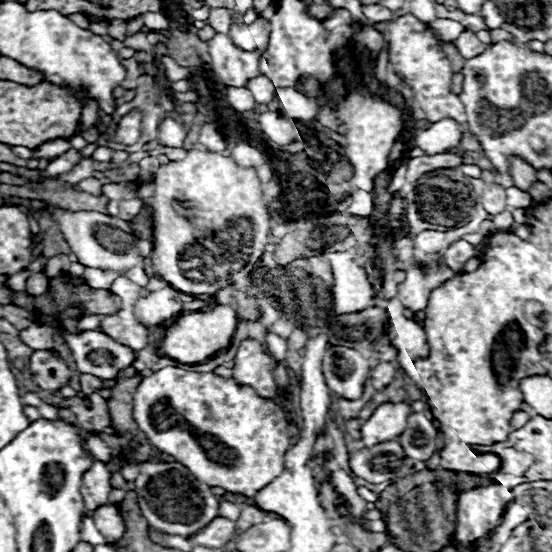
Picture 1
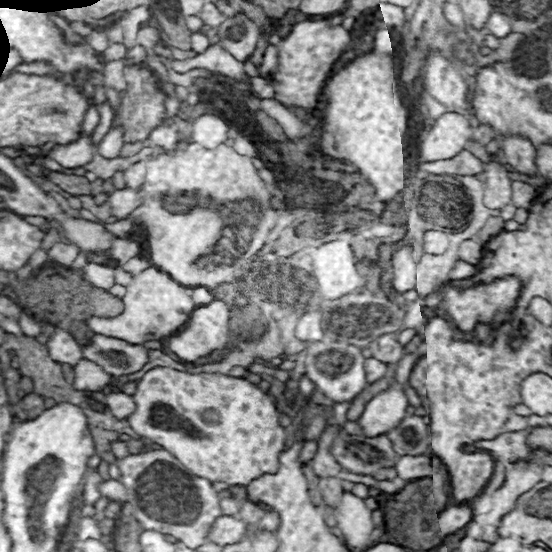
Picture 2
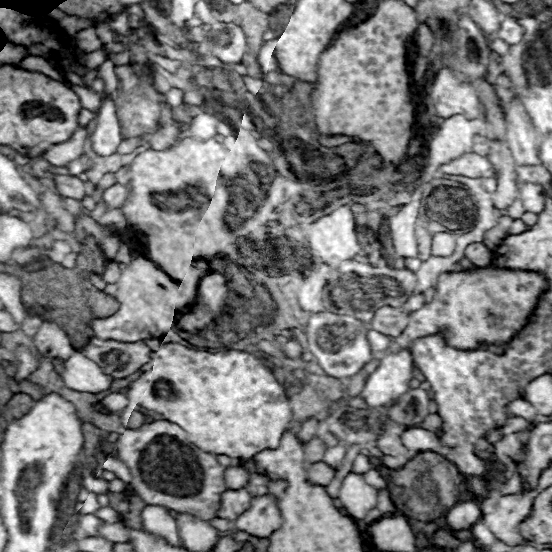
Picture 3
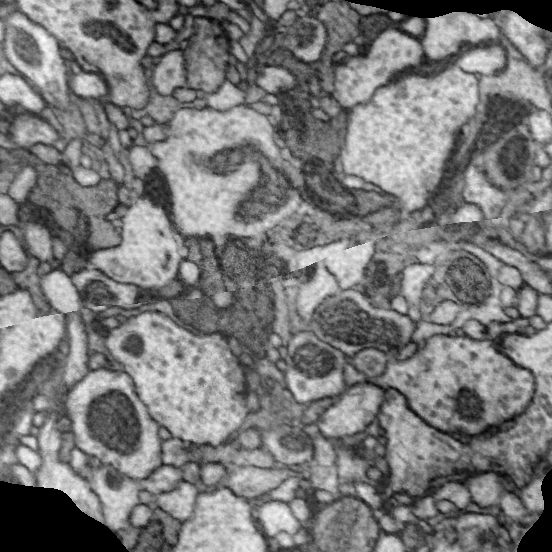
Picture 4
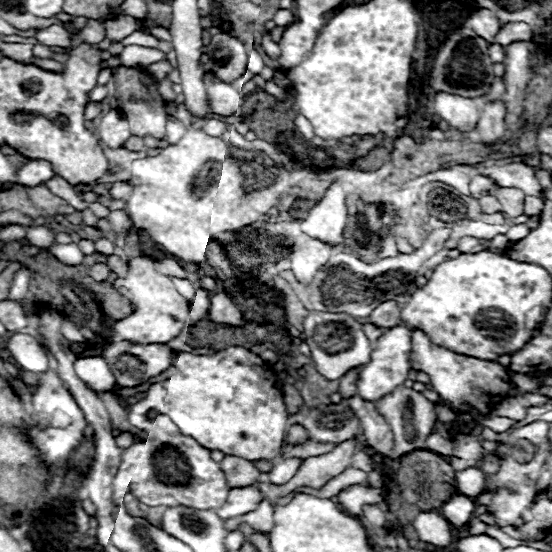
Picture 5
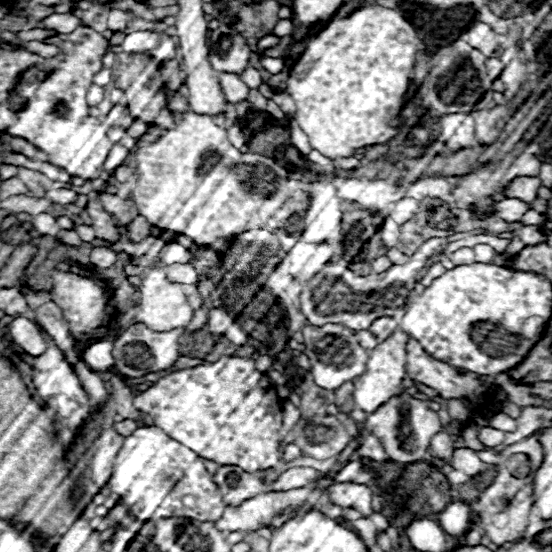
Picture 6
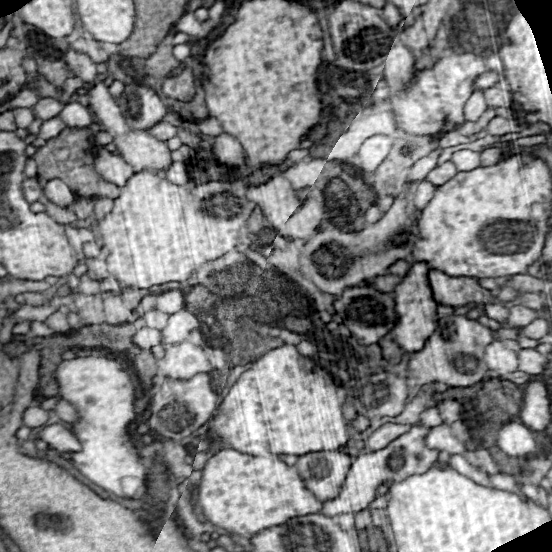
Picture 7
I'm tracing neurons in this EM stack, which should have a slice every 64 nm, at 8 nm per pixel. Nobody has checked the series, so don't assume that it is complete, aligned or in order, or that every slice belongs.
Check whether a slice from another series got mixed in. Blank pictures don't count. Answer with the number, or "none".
none

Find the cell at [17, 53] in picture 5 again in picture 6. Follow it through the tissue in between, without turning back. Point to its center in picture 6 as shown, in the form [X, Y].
[32, 35]

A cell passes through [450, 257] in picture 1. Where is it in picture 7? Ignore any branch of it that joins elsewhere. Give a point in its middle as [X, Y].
[440, 175]

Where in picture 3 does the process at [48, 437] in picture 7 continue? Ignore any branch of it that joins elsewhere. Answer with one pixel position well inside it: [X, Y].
[27, 362]

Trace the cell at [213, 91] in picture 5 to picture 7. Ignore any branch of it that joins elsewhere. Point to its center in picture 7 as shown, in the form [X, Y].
[163, 131]

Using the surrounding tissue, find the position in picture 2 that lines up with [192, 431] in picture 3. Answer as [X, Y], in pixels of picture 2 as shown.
[189, 457]

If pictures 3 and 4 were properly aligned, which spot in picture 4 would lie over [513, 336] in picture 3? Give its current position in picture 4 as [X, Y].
[479, 424]

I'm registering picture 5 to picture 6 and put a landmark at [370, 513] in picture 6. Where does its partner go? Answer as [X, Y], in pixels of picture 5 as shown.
[373, 500]

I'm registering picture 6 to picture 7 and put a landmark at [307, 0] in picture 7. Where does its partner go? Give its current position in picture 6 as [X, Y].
[421, 23]

